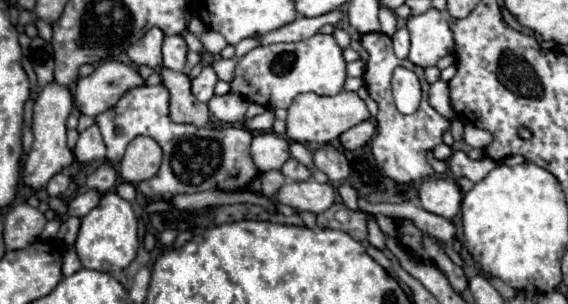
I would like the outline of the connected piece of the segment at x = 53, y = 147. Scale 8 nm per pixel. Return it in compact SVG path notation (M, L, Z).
M56 82L48 84L36 98L34 104L34 120L32 120L32 132L34 132L34 144L32 150L26 156L22 178L24 184L30 186L34 192L46 188L48 180L60 172L66 166L74 164L74 154L66 146L66 118L72 110L72 94L66 86L58 86Z

